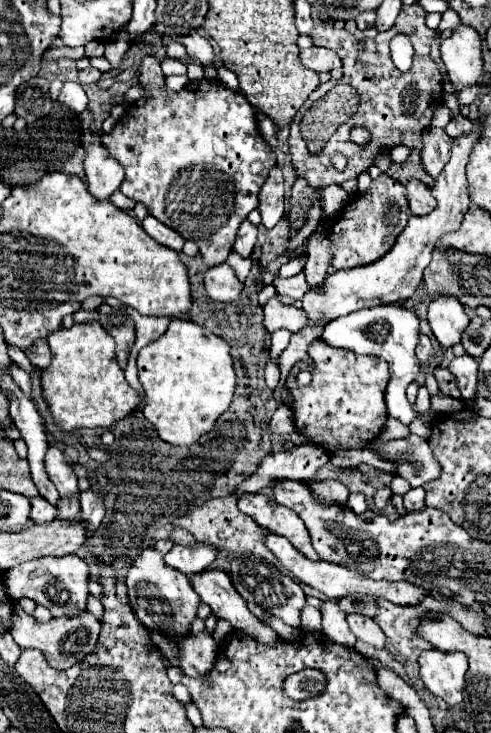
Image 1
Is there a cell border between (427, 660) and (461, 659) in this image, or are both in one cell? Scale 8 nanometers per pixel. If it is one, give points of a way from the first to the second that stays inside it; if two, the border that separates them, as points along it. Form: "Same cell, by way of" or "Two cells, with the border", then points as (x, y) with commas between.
Same cell, by way of (444, 662)

